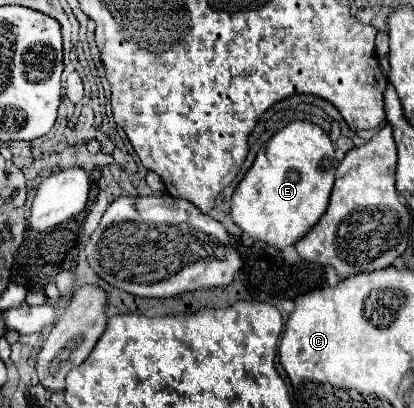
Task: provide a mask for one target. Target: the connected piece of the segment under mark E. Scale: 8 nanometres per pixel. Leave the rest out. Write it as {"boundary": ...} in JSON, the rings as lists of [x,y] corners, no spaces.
{"boundary":[[[291,122],[260,151],[231,198],[233,222],[253,240],[275,248],[293,246],[325,214],[335,180],[335,146],[311,122]]]}

